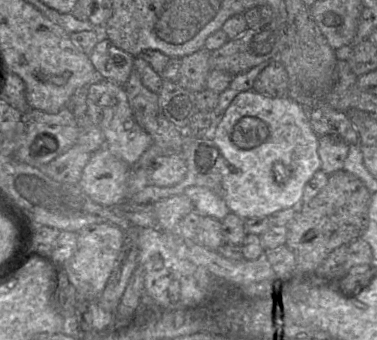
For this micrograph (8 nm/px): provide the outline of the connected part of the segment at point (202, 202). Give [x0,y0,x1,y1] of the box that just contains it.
[184,186,231,221]

